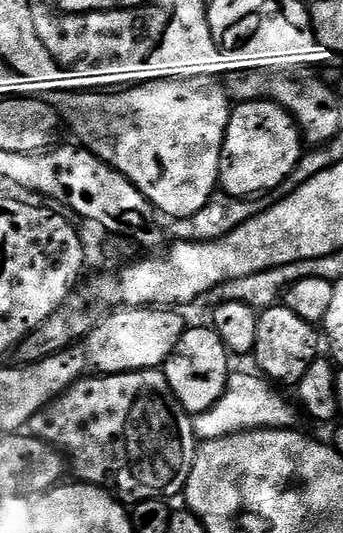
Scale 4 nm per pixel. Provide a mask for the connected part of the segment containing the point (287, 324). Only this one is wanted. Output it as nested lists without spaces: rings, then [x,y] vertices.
[[[269,305],[257,314],[250,354],[273,375],[271,378],[275,382],[300,383],[302,377],[321,362],[320,351],[322,355],[322,331],[317,320],[298,317],[291,309],[275,305]]]

